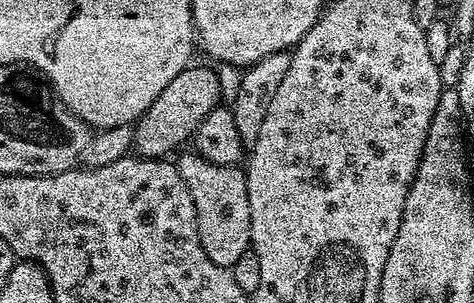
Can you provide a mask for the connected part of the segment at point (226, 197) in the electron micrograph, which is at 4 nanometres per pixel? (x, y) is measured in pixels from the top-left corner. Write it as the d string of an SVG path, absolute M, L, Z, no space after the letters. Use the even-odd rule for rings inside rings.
M184 151L178 157L177 163L185 186L189 186L189 194L193 194L201 246L205 254L209 254L209 262L230 270L237 262L237 258L241 258L241 254L245 254L251 248L246 171L239 166L214 164L200 156L198 151L190 151Z

